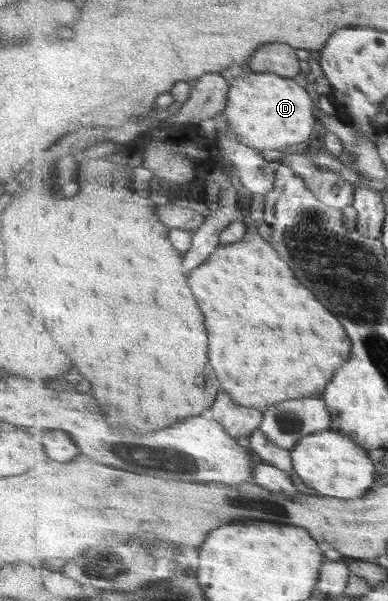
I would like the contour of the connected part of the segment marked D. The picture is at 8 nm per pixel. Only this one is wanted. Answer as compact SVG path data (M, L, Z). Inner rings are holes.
M254 72L254 74L236 73L234 80L230 81L229 102L224 114L227 116L232 127L242 137L242 143L250 145L258 150L282 151L288 146L308 142L314 136L314 128L318 124L317 93L311 87L300 86L296 79L286 77L278 73Z

